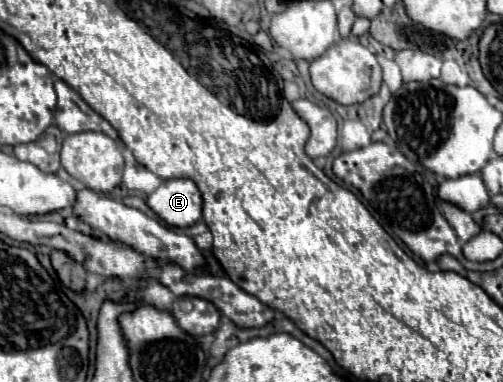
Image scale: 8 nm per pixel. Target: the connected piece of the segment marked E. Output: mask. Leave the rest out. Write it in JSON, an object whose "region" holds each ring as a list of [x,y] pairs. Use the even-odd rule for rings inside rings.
{"region":[[[188,178],[164,180],[156,192],[146,198],[146,204],[168,224],[186,228],[202,216],[202,196],[196,184]]]}

